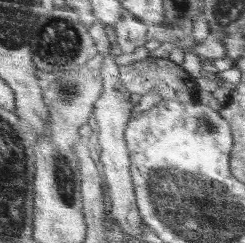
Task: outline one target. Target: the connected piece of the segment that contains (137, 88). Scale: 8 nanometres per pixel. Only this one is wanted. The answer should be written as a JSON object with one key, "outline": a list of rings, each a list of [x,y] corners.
{"outline":[[[147,57],[126,66],[119,65],[118,69],[121,82],[131,95],[143,96],[147,90],[157,88],[165,100],[198,102],[195,78],[169,59]]]}

